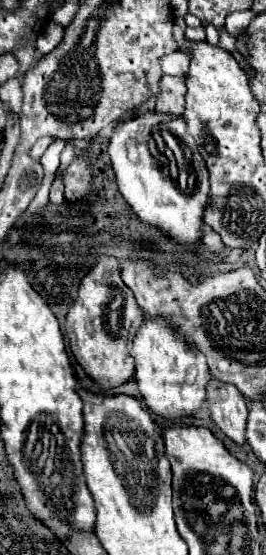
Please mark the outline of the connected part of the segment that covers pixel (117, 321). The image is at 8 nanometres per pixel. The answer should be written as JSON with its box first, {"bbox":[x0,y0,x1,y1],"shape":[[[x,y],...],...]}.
{"bbox":[66,257,144,391],"shape":[[[114,257],[100,259],[100,263],[82,279],[78,297],[66,315],[70,349],[86,375],[100,385],[100,391],[110,391],[134,377],[134,357],[130,355],[130,349],[142,319],[144,315],[136,305],[132,291],[120,279],[118,261]]]}

